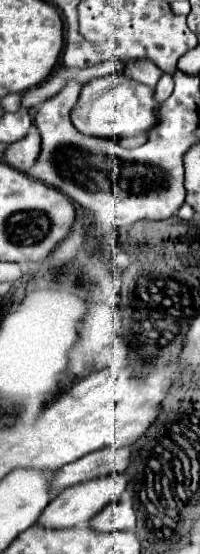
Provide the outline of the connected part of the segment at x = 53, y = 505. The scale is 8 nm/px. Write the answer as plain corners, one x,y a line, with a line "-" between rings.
110,474
108,478
96,478
96,480
88,480
84,484
78,484
78,486
72,486
72,488
66,488
64,492
60,492
60,496
56,496
46,508
44,512
40,514
38,518
38,526
44,526
44,528
86,528
90,518
100,512
106,504
114,502
120,498
120,494
124,492
126,488
126,478
124,474

